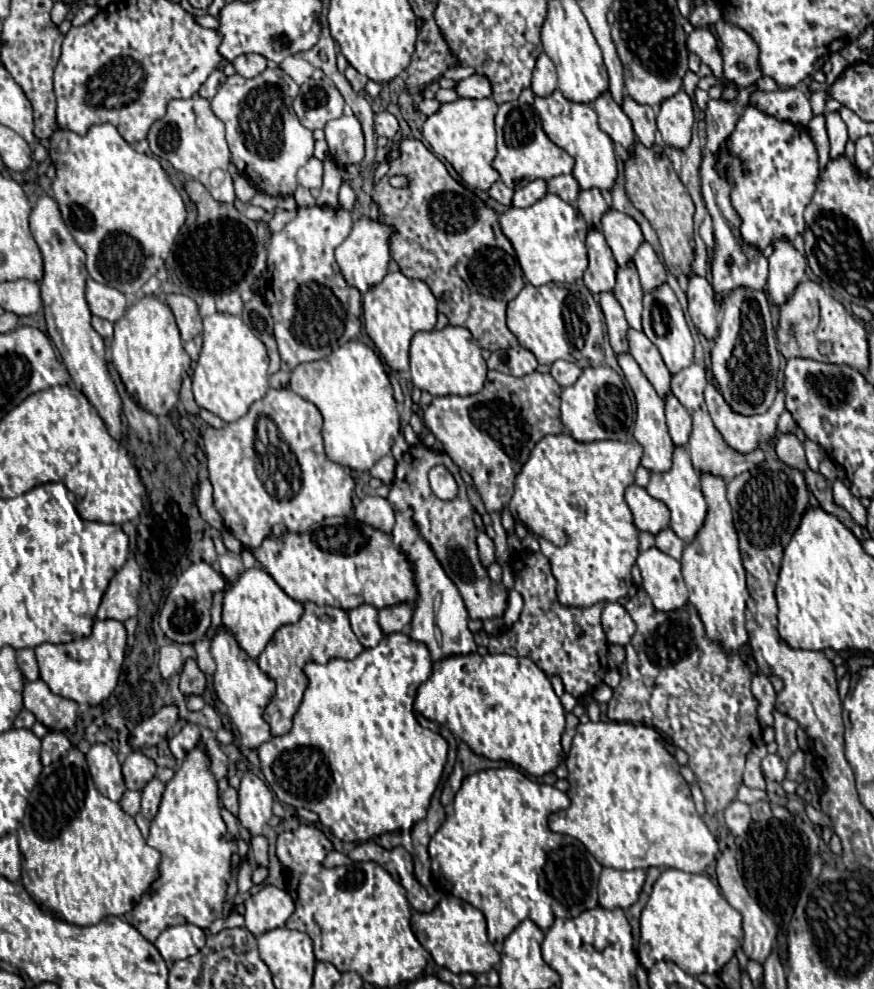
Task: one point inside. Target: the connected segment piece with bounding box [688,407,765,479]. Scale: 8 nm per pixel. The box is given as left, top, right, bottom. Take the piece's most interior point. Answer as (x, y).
(709, 453)

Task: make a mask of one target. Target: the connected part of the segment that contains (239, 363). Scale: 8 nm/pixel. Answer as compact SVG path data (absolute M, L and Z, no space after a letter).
M214 313L204 319L204 345L194 369L194 399L202 409L232 423L246 415L248 407L268 391L268 355L264 343L244 325L240 317Z

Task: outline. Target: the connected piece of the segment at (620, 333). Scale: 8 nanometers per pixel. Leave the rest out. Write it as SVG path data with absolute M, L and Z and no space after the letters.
M612 291L600 293L600 307L606 317L608 337L610 337L610 345L614 349L614 353L626 353L628 351L628 339L626 339L628 323L624 317L624 309L620 307L620 303Z

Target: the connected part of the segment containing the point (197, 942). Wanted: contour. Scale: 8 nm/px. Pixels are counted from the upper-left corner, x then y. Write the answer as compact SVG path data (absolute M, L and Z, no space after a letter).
M184 923L164 929L154 945L166 963L174 963L196 955L204 947L204 943L206 943L204 931L192 923Z

